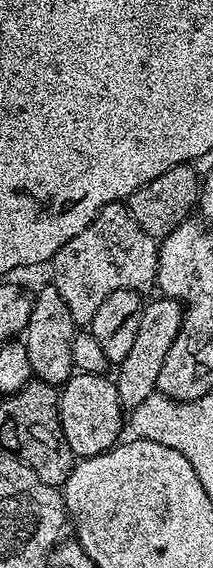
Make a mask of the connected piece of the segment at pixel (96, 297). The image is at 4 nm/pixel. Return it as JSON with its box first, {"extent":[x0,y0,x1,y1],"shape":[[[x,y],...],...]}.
{"extent":[51,202,158,326],"shape":[[[118,202],[103,206],[103,210],[95,214],[93,221],[83,230],[79,230],[79,234],[75,234],[71,242],[61,247],[51,261],[51,282],[55,290],[59,290],[59,298],[63,298],[67,310],[71,310],[74,325],[88,326],[95,318],[95,310],[99,310],[99,306],[103,304],[103,298],[107,298],[107,294],[113,294],[115,290],[134,288],[136,292],[144,293],[145,288],[152,289],[157,278],[158,247],[158,241],[148,236],[139,226],[139,222],[135,222],[129,212],[128,203]]]}

